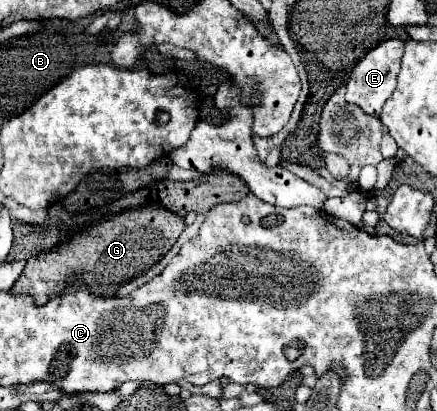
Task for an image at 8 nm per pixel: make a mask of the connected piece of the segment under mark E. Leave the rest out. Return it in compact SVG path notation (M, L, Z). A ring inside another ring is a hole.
M388 39L376 45L372 51L368 51L352 69L348 81L346 81L346 101L362 107L370 115L378 115L384 107L384 103L390 99L390 93L396 89L396 77L400 73L400 61L404 53L404 41L402 39Z

